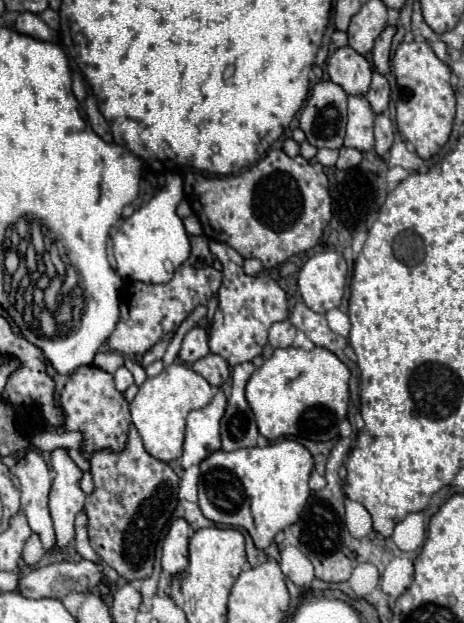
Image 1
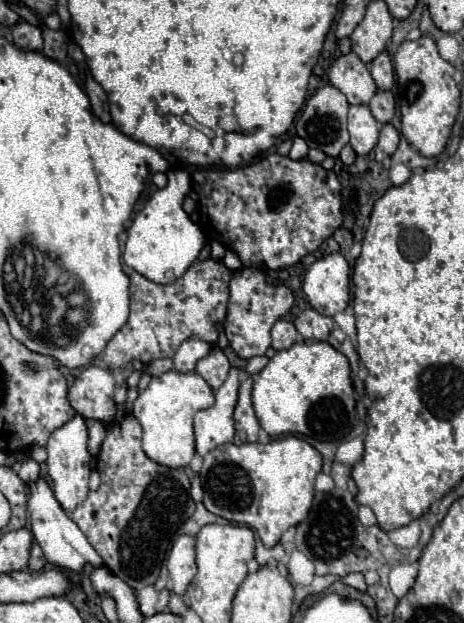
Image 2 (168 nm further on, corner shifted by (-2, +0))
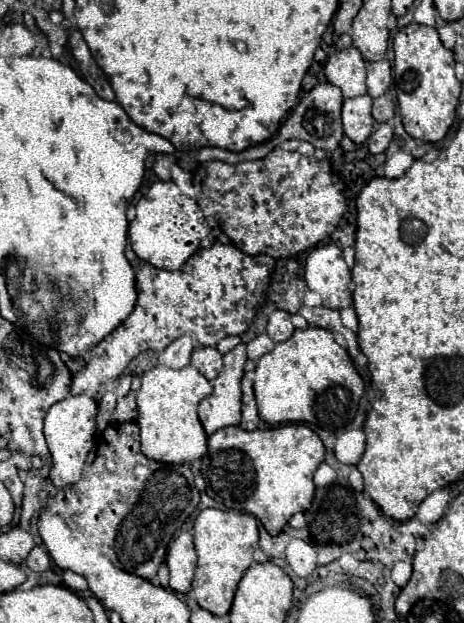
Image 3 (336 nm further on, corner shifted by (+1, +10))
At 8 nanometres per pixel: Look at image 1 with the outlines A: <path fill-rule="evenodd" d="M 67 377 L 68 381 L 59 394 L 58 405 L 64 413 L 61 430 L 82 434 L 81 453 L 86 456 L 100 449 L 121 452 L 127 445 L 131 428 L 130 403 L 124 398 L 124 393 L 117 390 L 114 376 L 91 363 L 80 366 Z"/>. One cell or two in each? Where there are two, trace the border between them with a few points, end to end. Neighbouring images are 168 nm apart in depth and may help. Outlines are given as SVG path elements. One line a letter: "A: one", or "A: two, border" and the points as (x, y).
A: one

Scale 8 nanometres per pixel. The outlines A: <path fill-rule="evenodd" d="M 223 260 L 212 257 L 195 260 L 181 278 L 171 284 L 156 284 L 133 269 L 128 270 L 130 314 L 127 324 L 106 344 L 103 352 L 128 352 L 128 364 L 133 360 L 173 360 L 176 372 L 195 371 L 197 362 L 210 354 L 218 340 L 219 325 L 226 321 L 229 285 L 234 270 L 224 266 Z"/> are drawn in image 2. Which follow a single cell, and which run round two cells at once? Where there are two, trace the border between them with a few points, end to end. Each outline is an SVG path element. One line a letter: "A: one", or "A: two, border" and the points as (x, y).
A: two, border (214, 345), (198, 337), (190, 337), (177, 348), (171, 359)

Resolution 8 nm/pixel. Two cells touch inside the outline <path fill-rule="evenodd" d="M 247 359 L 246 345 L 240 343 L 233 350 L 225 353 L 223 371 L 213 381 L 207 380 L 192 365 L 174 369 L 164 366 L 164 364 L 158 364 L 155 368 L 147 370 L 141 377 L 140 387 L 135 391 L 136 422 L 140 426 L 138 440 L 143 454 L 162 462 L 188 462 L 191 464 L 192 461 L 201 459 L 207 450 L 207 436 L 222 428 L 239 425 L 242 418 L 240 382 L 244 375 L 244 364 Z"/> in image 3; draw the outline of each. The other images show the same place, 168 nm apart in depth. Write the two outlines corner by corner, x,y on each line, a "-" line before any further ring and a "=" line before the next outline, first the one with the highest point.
243,343
225,353
223,371
211,381
211,394
200,400
197,416
207,436
222,428
240,424
240,382
247,359
246,345
=
158,364
155,368
147,370
141,377
140,387
135,391
137,403
136,422
140,426
139,443
141,451
149,458
162,462
188,462
191,464
196,459
201,459
207,450
207,435
201,427
197,416
197,408
200,400
211,394
211,381
207,380
199,370
192,365
181,369
169,368
164,364

